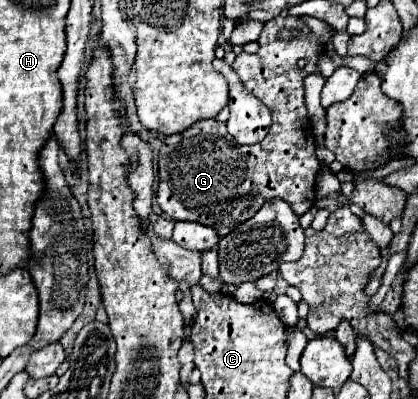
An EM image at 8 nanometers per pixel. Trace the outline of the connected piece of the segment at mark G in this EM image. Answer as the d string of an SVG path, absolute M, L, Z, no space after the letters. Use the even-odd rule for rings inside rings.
M277 16L266 22L257 42L261 44L259 52L241 52L231 68L241 76L241 84L275 112L269 134L255 146L241 146L227 132L225 123L199 120L185 132L165 136L159 150L157 204L171 220L199 222L211 226L219 236L227 236L237 224L249 220L269 198L279 196L287 200L297 216L315 204L315 176L321 162L315 156L311 120L307 118L303 102L303 78L311 72L319 72L315 62L323 48L311 30L295 16ZM279 28L299 30L301 38L281 42L277 38ZM299 58L307 60L303 70L297 66Z

